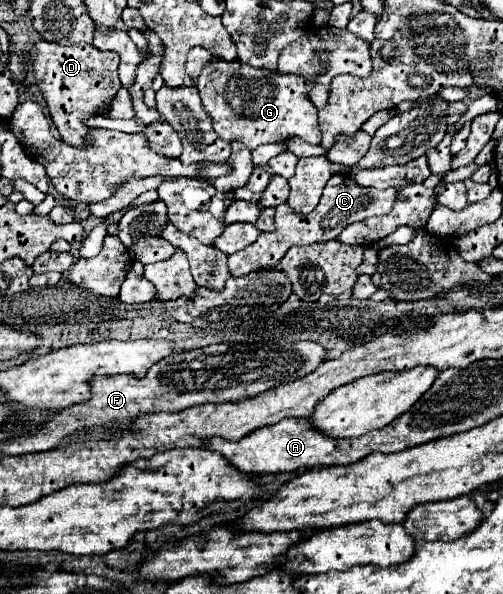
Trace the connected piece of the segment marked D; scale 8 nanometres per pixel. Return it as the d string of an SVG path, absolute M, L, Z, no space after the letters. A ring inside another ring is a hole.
M45 40L33 42L29 50L33 50L33 76L47 106L51 108L53 124L59 126L59 134L67 144L81 148L89 132L83 120L103 112L109 100L121 88L117 76L119 56L115 52L101 52L93 44L61 46Z

